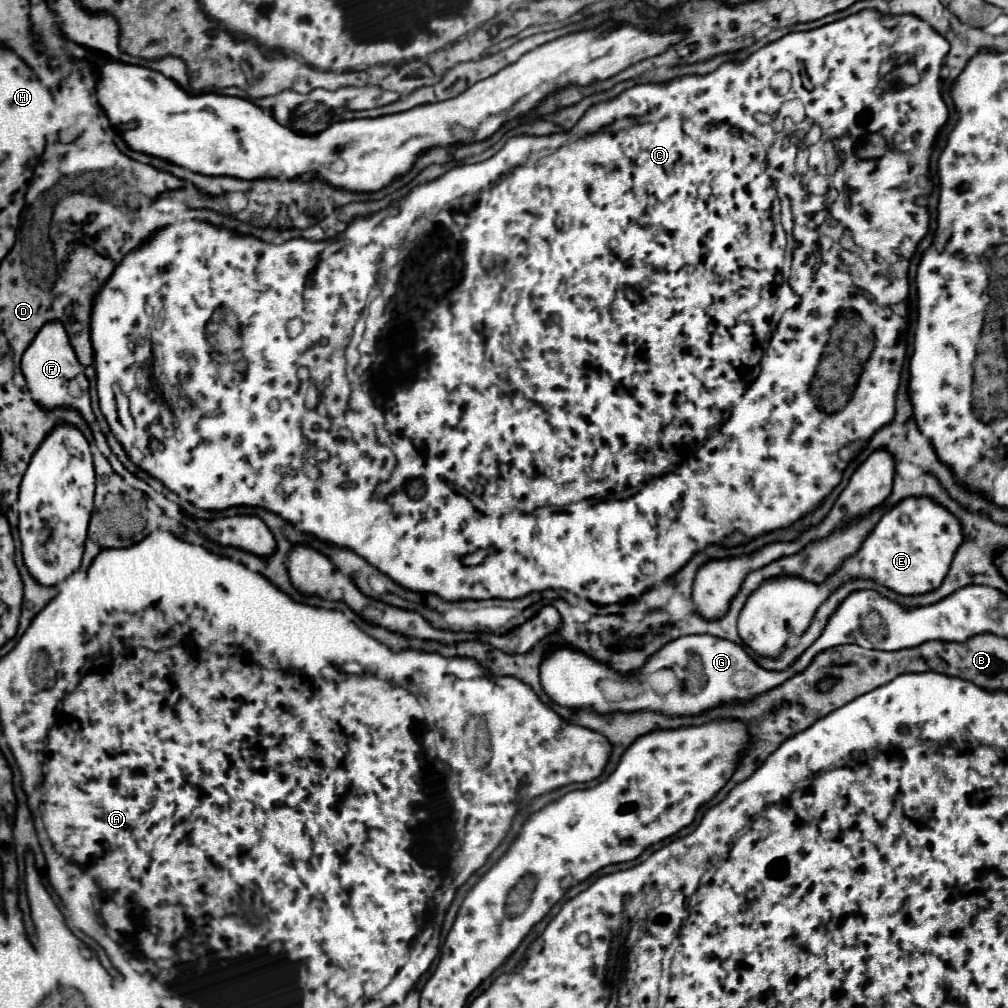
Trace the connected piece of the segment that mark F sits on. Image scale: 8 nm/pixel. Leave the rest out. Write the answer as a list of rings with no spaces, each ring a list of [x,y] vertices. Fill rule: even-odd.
[[[47,322],[41,332],[37,334],[37,338],[31,342],[31,346],[25,350],[23,354],[23,360],[21,360],[21,370],[23,370],[23,376],[27,380],[27,390],[29,394],[33,396],[33,400],[45,408],[45,410],[53,410],[53,408],[73,408],[77,410],[89,424],[91,432],[93,432],[93,438],[95,438],[95,444],[97,448],[101,450],[101,454],[113,462],[113,454],[109,454],[109,444],[105,442],[105,436],[103,432],[99,430],[99,424],[95,420],[95,414],[91,410],[91,398],[89,398],[89,380],[85,376],[85,368],[83,364],[77,360],[71,344],[69,344],[69,338],[65,334],[65,328],[61,326],[61,322]],[[71,382],[75,382],[79,388],[81,388],[81,396],[71,396]]]

